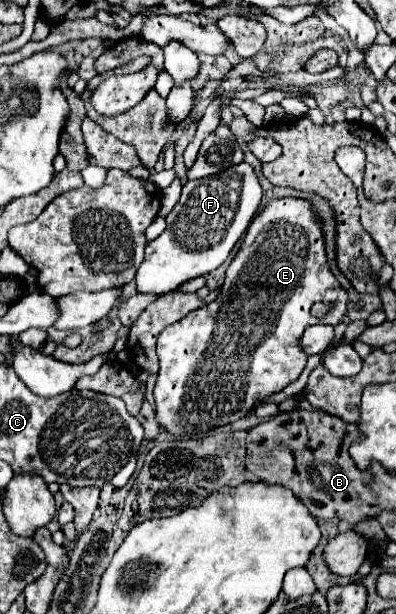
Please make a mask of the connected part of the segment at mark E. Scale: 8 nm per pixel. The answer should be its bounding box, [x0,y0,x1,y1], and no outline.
[154,198,348,436]

